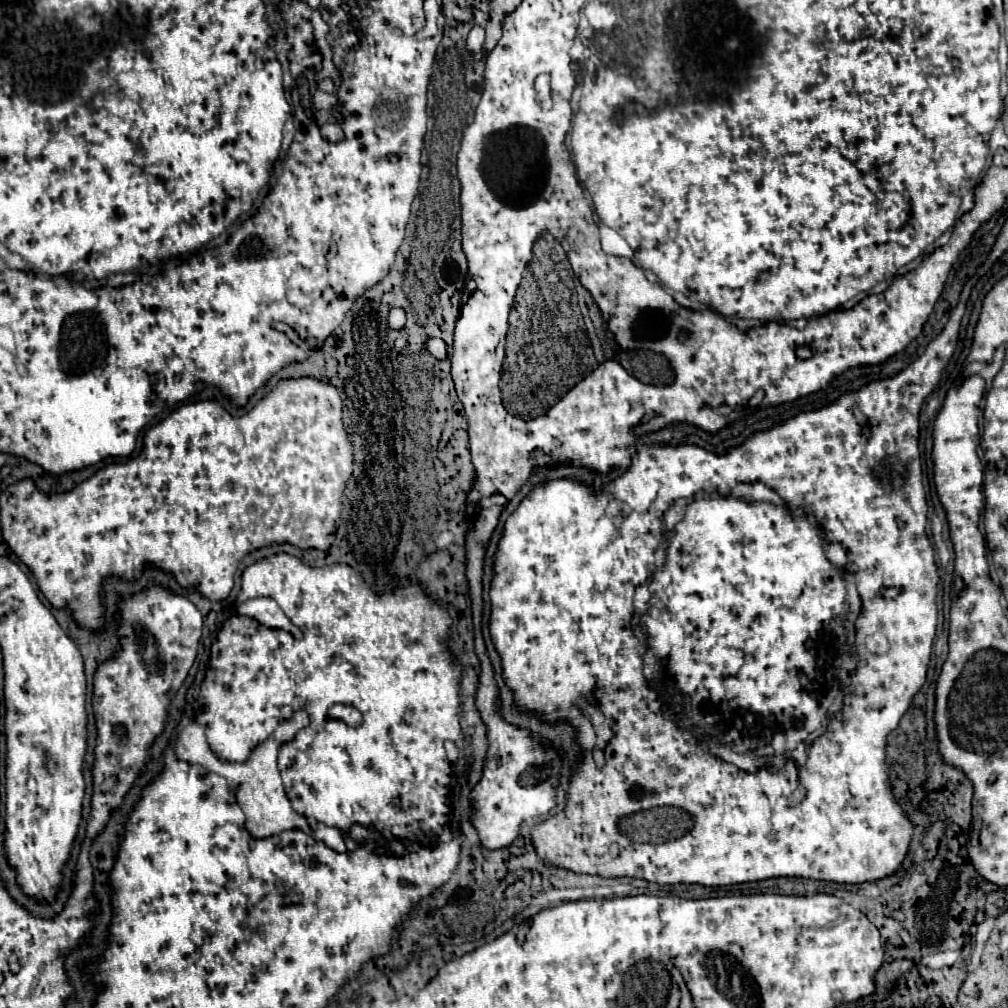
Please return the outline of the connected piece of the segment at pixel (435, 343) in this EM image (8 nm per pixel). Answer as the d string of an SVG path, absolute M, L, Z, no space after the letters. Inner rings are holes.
M431 338L431 340L429 340L429 352L431 352L435 358L439 358L439 360L445 360L445 358L447 358L447 346L445 346L445 342L439 340L439 338Z

